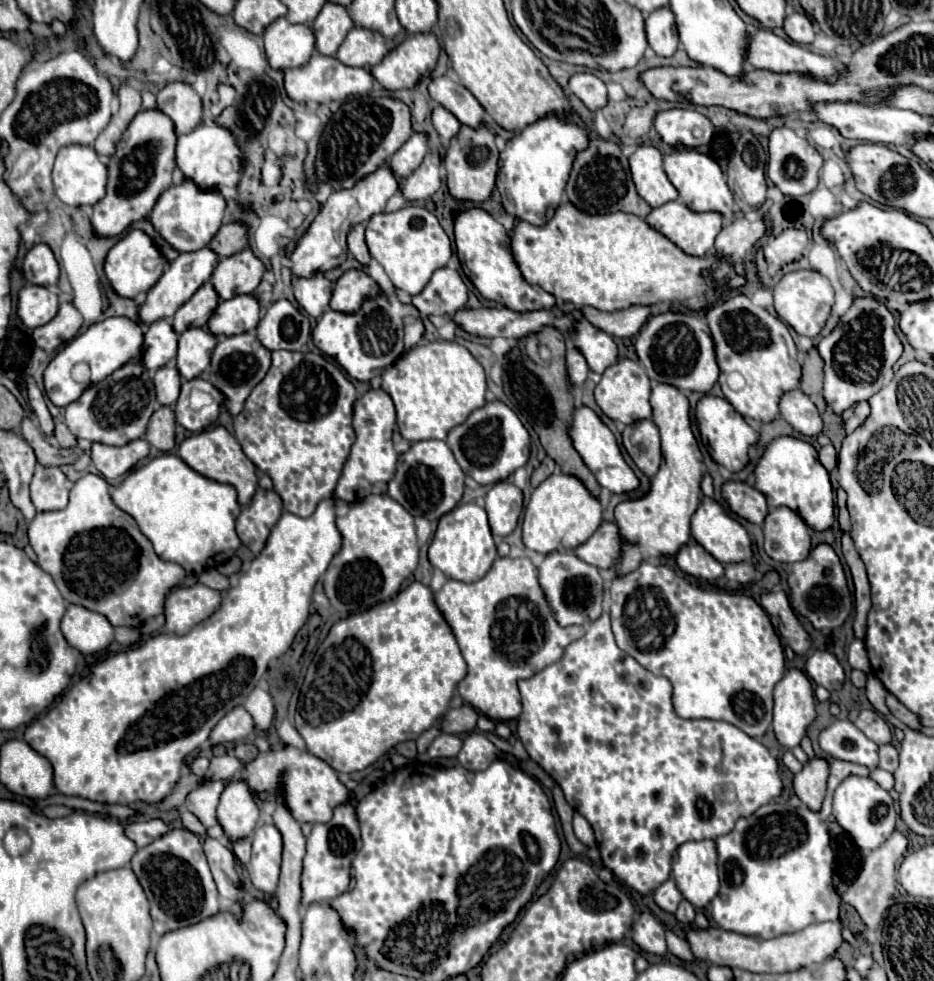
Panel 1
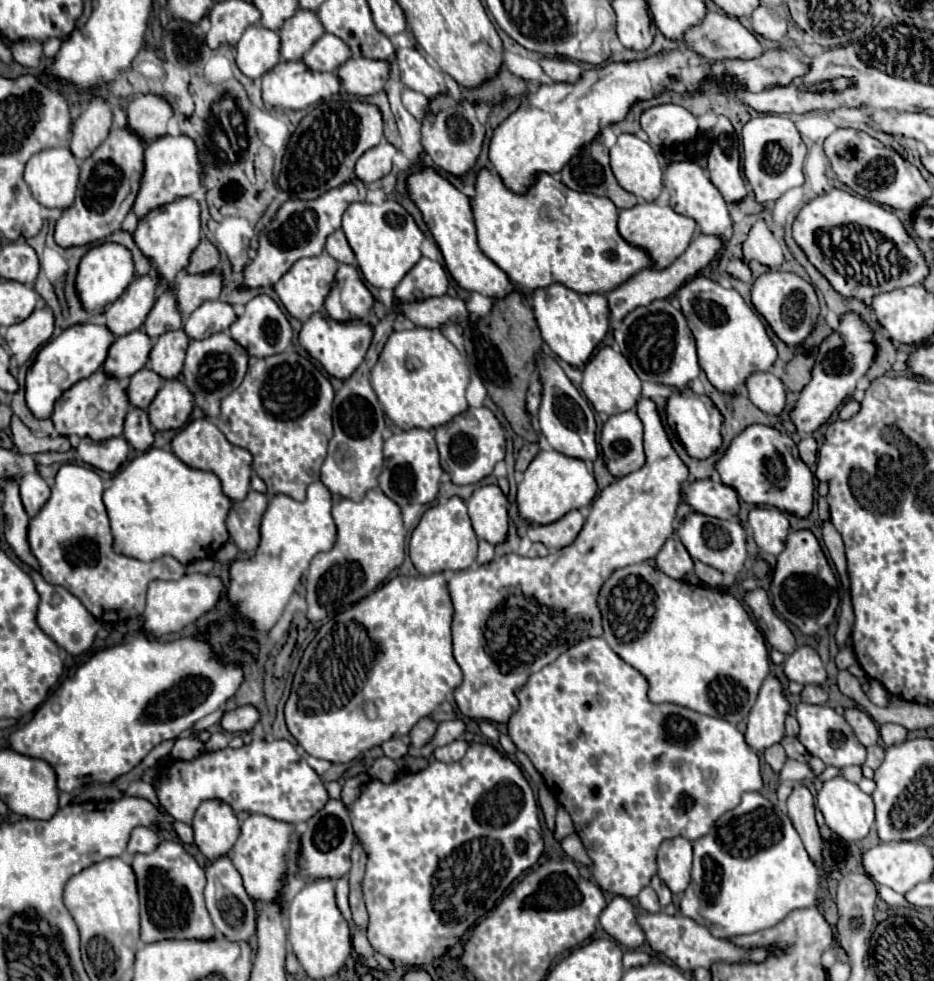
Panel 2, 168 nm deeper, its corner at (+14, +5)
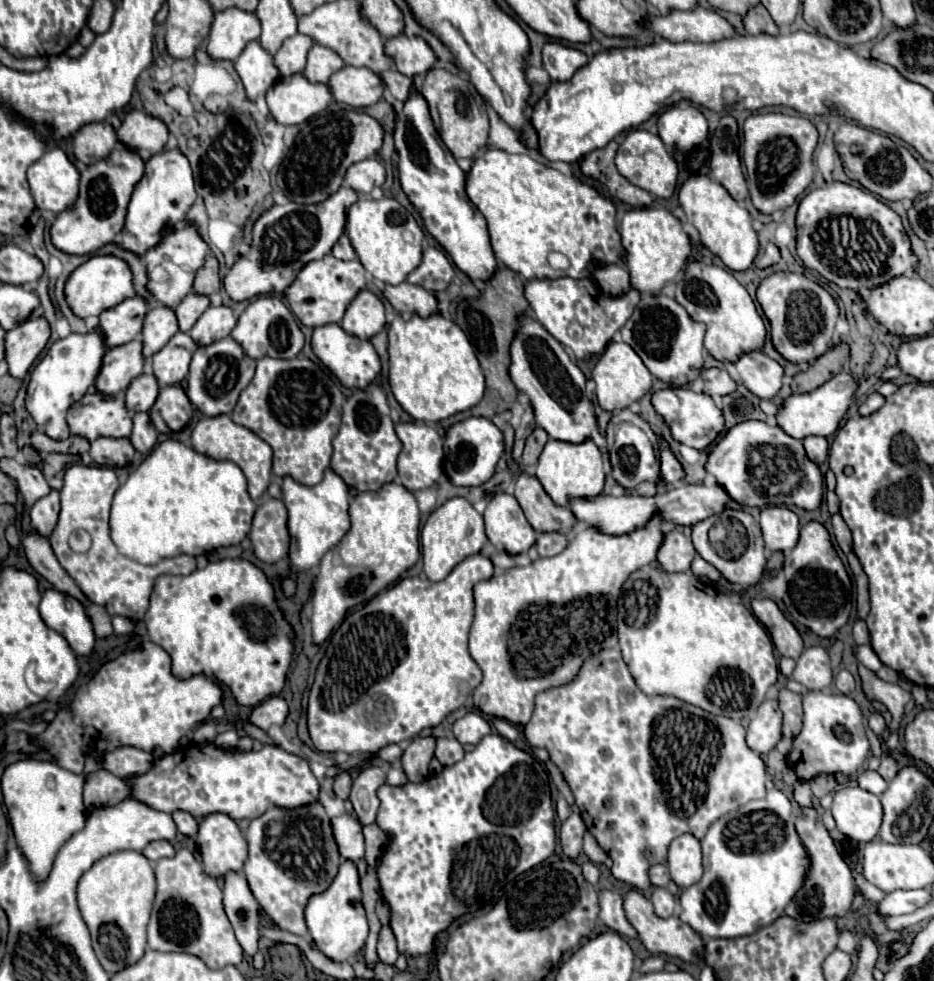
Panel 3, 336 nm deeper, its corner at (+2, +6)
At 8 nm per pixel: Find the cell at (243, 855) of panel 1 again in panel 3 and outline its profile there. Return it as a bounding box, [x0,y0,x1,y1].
[224,872,260,954]

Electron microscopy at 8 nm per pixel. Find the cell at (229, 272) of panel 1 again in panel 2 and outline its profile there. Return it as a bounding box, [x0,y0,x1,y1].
[178,269,224,317]

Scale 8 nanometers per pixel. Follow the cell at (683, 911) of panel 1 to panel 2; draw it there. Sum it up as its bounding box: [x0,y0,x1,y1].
[650,877,672,907]

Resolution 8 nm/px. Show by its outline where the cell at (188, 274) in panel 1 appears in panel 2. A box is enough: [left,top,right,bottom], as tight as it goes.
[106,271,162,335]

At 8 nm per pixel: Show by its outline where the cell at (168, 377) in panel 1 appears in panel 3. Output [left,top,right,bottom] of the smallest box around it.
[124,374,158,412]

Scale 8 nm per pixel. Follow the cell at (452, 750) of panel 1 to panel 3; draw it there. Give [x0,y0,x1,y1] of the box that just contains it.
[454,712,490,744]

